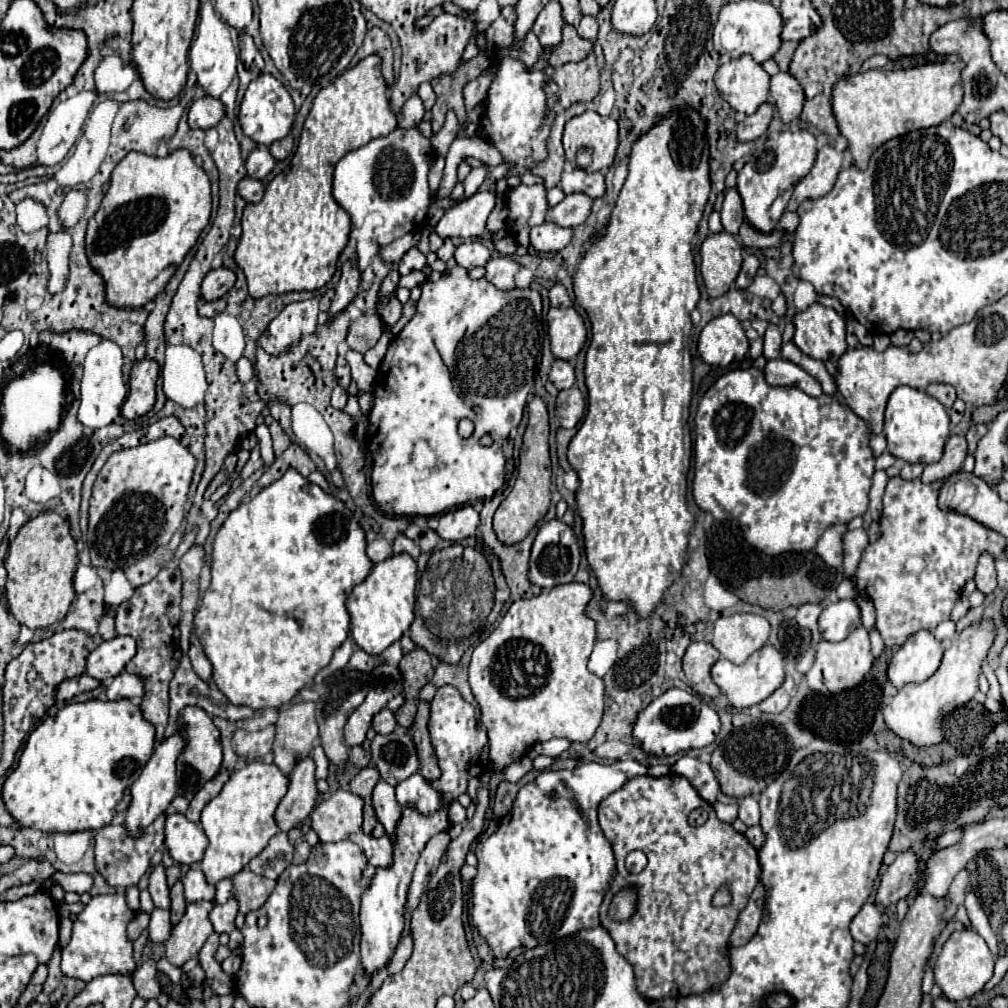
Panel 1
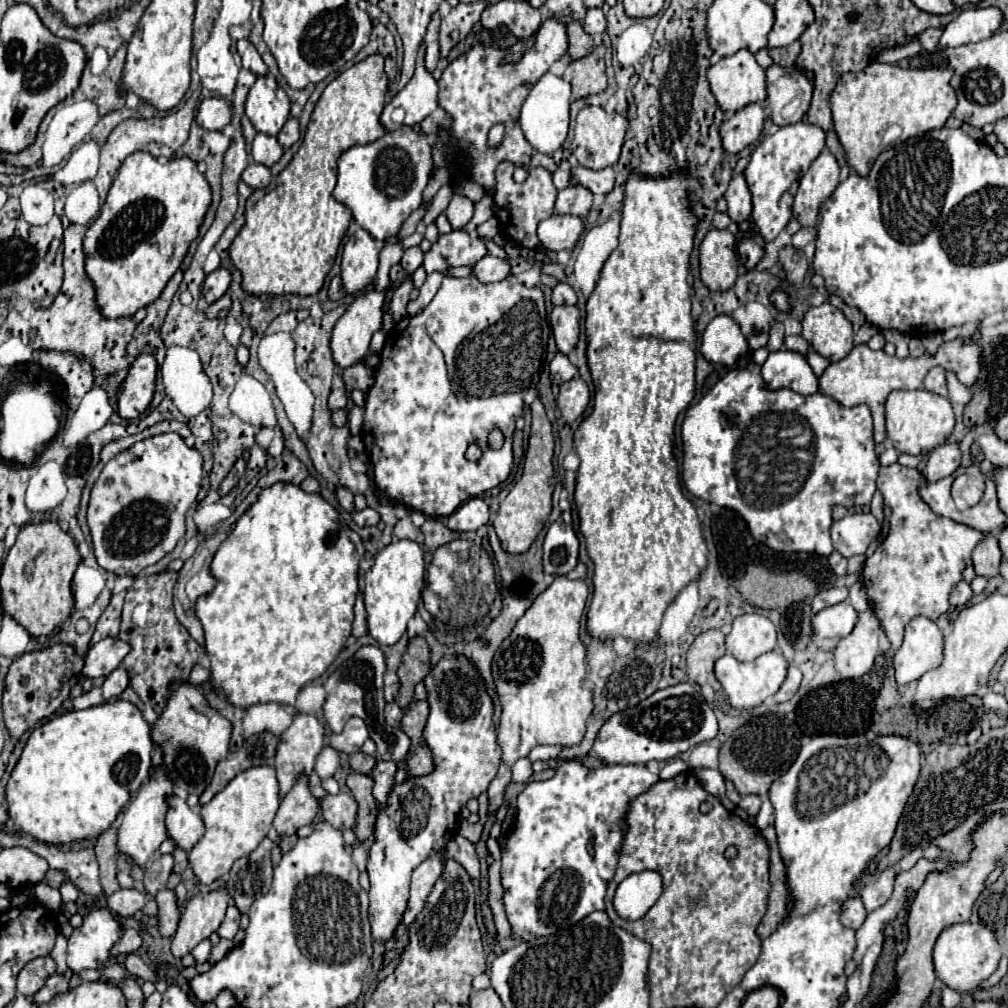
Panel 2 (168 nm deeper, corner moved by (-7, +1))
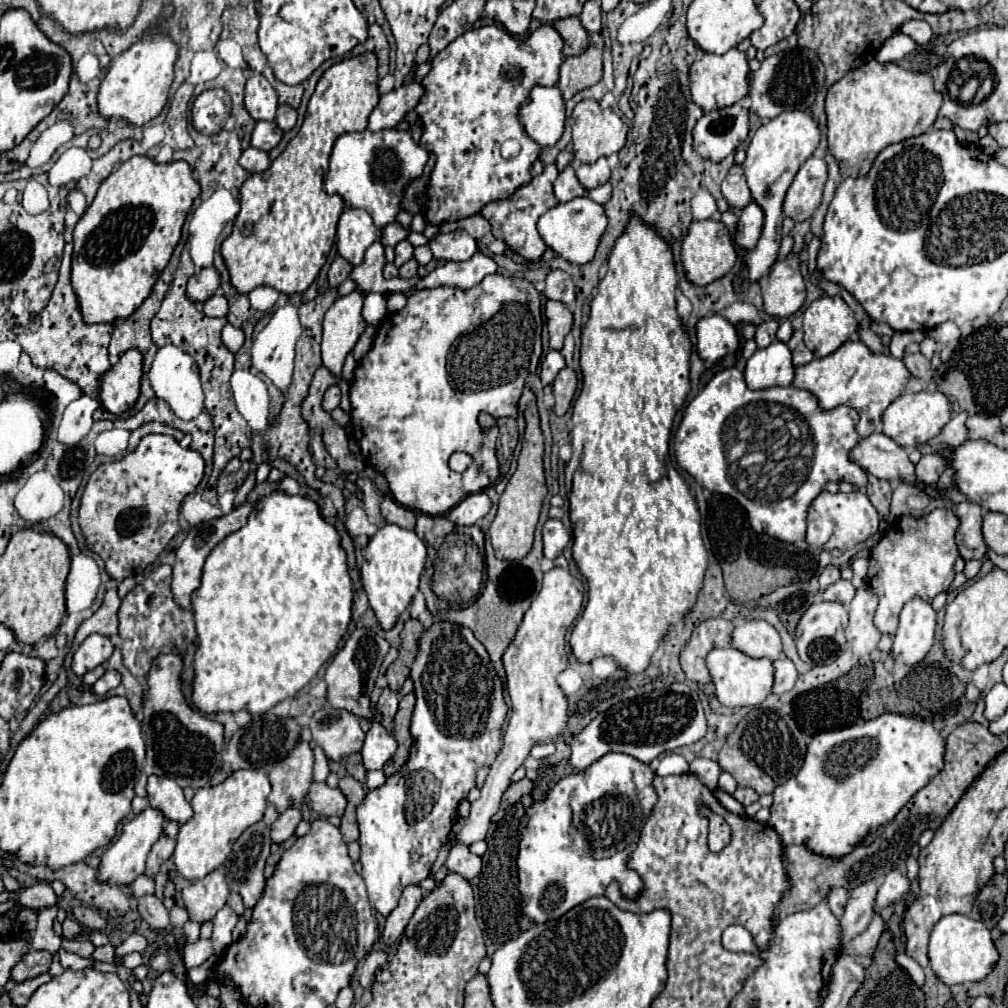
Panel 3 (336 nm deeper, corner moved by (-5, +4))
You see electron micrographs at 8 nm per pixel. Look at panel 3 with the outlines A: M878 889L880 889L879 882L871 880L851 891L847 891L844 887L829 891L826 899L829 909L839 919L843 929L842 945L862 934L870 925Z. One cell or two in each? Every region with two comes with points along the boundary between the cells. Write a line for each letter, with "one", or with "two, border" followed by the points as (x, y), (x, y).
A: two, border (849, 891), (844, 912), (839, 919)

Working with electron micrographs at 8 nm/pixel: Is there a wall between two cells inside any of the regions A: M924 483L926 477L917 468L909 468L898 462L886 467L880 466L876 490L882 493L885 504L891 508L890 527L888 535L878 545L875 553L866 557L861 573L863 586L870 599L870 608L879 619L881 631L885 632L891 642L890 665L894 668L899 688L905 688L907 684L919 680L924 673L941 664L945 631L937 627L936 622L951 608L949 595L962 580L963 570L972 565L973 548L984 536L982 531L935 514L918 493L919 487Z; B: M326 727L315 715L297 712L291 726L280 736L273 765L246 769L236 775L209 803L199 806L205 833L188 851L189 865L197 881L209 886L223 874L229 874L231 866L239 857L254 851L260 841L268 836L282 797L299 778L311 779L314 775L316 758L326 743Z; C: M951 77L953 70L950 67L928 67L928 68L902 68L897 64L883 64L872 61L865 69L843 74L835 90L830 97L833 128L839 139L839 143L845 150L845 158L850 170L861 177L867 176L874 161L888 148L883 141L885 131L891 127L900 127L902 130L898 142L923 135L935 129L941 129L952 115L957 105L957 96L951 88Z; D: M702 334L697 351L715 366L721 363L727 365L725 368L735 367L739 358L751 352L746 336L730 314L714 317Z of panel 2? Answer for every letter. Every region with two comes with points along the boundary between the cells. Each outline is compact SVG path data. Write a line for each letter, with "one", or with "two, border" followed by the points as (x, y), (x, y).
A: two, border (935, 622), (924, 615), (915, 616), (904, 627), (902, 642), (892, 653)
B: two, border (273, 765), (272, 767), (278, 782), (278, 795), (281, 798)
C: one
D: one

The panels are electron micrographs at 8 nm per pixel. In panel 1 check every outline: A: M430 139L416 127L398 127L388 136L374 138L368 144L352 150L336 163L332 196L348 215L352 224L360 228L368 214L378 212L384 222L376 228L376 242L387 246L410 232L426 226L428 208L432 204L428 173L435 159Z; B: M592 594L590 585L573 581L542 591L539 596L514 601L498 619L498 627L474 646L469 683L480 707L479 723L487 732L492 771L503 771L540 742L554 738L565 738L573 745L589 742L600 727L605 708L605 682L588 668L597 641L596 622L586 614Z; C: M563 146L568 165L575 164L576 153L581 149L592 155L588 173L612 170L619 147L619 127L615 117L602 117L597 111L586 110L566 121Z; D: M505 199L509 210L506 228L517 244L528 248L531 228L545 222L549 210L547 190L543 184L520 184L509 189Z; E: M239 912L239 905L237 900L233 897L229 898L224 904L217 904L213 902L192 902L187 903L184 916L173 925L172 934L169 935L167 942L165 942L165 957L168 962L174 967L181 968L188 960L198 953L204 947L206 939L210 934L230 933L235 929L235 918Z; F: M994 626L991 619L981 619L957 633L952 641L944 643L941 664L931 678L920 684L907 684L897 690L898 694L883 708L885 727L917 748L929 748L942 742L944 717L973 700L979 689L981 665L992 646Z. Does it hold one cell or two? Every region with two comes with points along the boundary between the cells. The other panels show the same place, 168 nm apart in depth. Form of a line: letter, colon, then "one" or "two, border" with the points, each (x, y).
A: one
B: one
C: one
D: one
E: two, border (213, 903), (208, 913), (213, 932)
F: one

